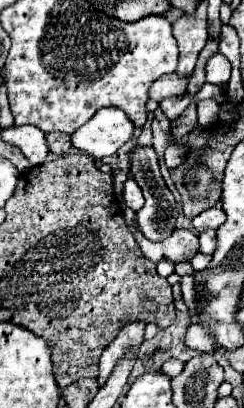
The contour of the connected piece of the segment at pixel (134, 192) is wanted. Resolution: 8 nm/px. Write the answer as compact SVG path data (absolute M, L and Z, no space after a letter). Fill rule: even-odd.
M129 178L123 186L123 200L125 204L133 210L133 212L139 212L141 206L143 206L143 194L141 194L141 188L137 186L137 182L133 178Z

